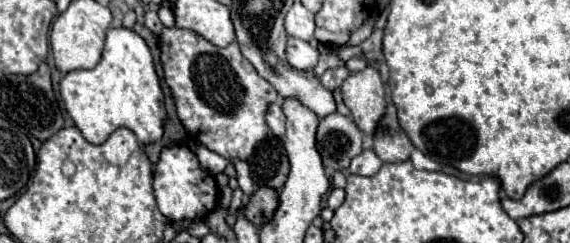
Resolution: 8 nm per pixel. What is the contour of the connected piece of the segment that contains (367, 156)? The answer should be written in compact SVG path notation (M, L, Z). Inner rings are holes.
M363 150L359 156L355 156L351 160L349 166L349 174L359 174L359 176L373 176L379 172L381 168L381 160L377 158L377 154L373 150Z

